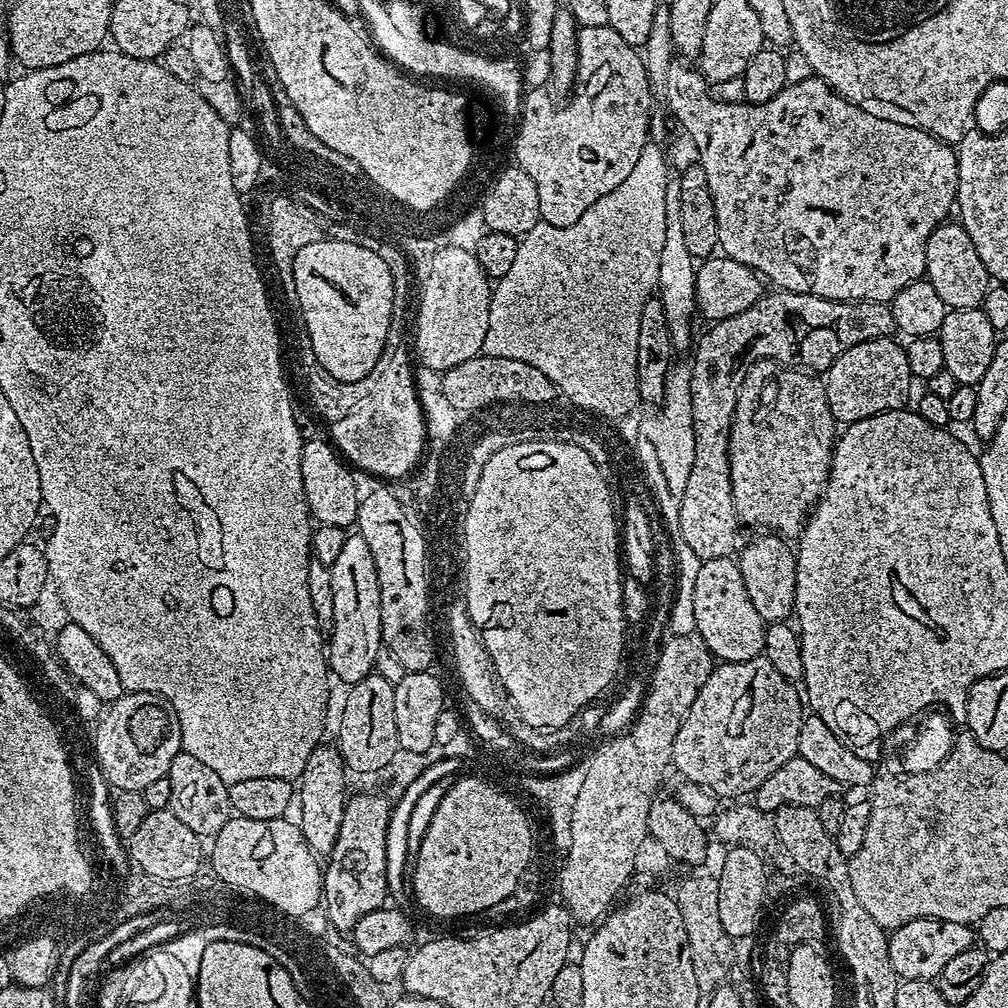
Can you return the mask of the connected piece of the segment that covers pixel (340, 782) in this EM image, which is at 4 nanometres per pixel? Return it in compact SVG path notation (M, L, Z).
M335 746L324 747L316 747L310 754L310 758L306 758L306 770L302 770L298 781L300 833L306 846L310 846L310 850L318 858L327 858L332 855L334 842L338 836L338 826L342 826L346 793L349 791L349 789L347 790L347 778L349 779L349 777L346 775L344 759L340 757L339 748Z

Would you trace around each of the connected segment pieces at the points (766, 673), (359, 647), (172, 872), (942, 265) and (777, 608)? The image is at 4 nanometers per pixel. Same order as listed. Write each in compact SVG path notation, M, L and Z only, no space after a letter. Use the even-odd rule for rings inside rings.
M757 658L733 664L717 663L706 682L702 682L702 690L698 690L698 698L694 698L694 706L690 706L690 714L686 714L682 726L678 726L671 767L677 768L687 783L706 789L713 797L747 797L744 795L755 793L756 788L778 770L778 766L797 756L798 734L805 715L806 708L797 685L782 678L768 660Z
M348 534L331 567L333 587L333 628L326 640L326 655L331 675L351 686L373 675L375 659L382 645L382 598L378 590L378 570L366 538Z
M167 807L157 812L148 812L134 838L126 842L126 847L129 861L135 867L137 864L145 877L167 882L187 881L202 867L202 861L197 857L197 847L201 842L202 837L194 834L194 830L184 825L178 814Z
M959 222L940 224L926 242L926 279L938 290L938 298L948 309L979 308L984 303L990 287L990 277L986 266L982 266L982 258L978 258L978 250L974 250L974 242L970 242L970 234Z
M756 534L748 545L738 552L738 563L742 570L742 582L754 610L764 619L765 625L787 621L796 606L796 553L793 545L779 534Z

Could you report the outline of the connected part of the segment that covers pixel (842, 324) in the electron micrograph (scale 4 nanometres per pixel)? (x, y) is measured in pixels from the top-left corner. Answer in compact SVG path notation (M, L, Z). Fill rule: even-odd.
M779 290L765 291L758 302L754 302L754 306L747 310L742 310L742 314L715 321L709 328L712 328L709 332L704 332L701 336L699 333L691 353L690 402L694 414L694 466L690 466L690 478L686 481L686 490L682 490L682 506L678 510L679 539L684 539L681 540L683 547L694 550L701 562L710 558L732 556L737 551L736 539L742 531L732 493L728 443L732 433L736 396L740 393L746 369L758 360L774 360L777 364L799 366L816 374L824 374L839 356L850 350L850 346L858 346L858 342L870 342L874 338L892 338L897 335L891 303L831 300L818 298L814 294Z

